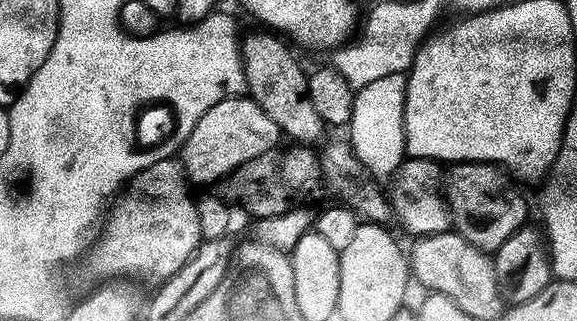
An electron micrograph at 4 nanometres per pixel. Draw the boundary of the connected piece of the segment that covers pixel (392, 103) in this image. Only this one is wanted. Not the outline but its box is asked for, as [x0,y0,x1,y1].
[349,72,407,175]

